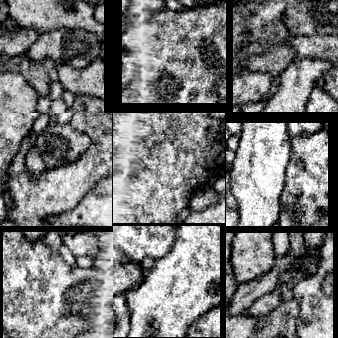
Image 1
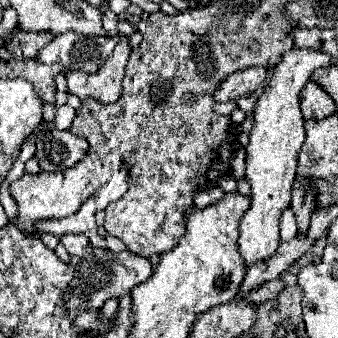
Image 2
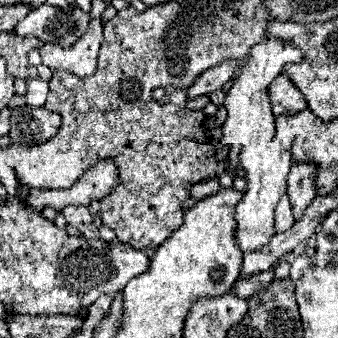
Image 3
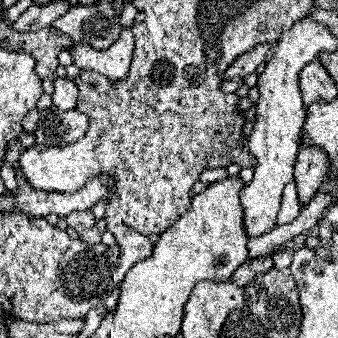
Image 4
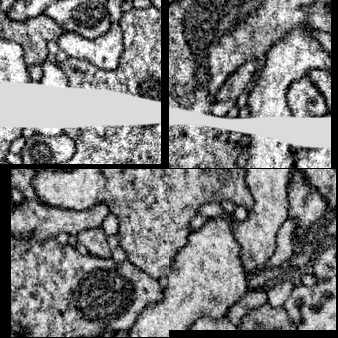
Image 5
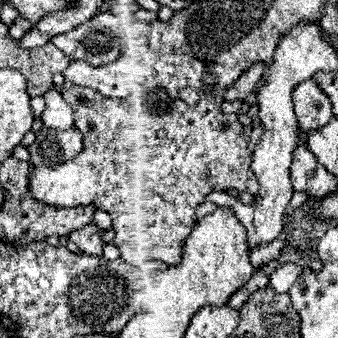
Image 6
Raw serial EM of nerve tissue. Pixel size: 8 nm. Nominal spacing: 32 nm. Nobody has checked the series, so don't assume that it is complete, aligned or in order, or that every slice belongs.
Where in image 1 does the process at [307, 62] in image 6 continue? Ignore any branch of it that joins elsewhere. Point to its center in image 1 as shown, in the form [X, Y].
[257, 175]

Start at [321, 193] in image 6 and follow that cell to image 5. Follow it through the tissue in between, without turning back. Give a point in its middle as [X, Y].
[307, 206]

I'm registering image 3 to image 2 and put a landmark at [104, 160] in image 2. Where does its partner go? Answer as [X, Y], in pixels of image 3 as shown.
[79, 135]

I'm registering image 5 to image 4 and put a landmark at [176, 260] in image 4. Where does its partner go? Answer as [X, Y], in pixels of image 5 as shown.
[173, 295]

